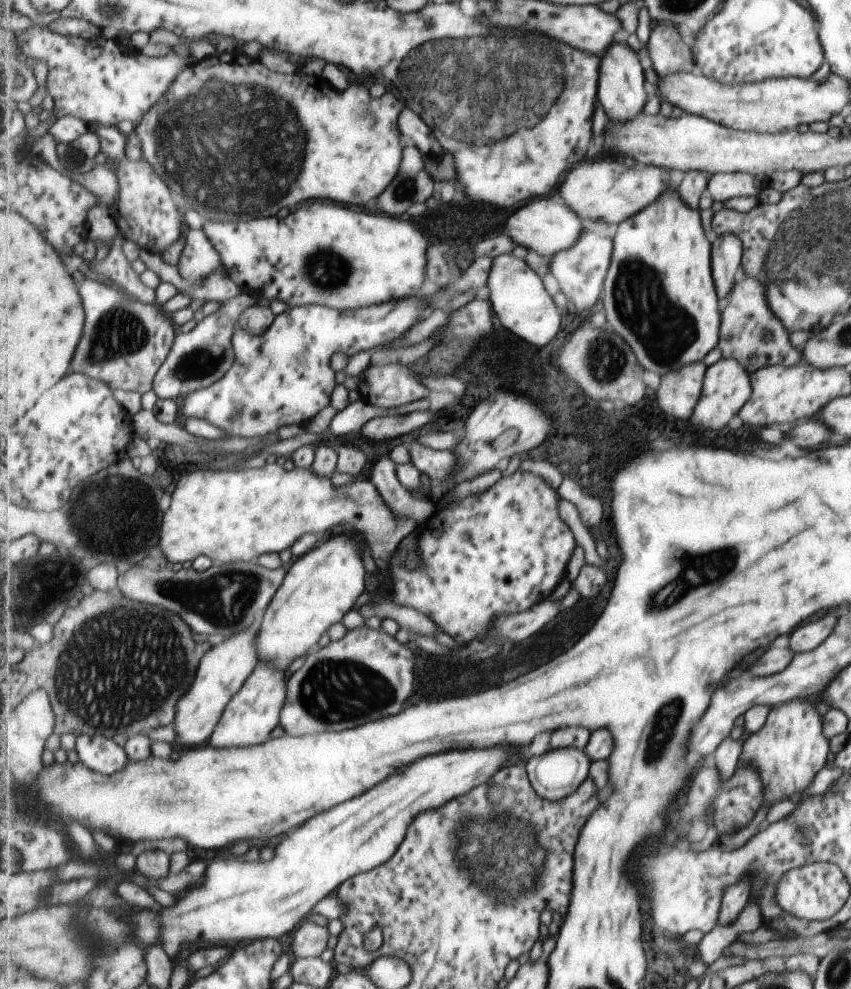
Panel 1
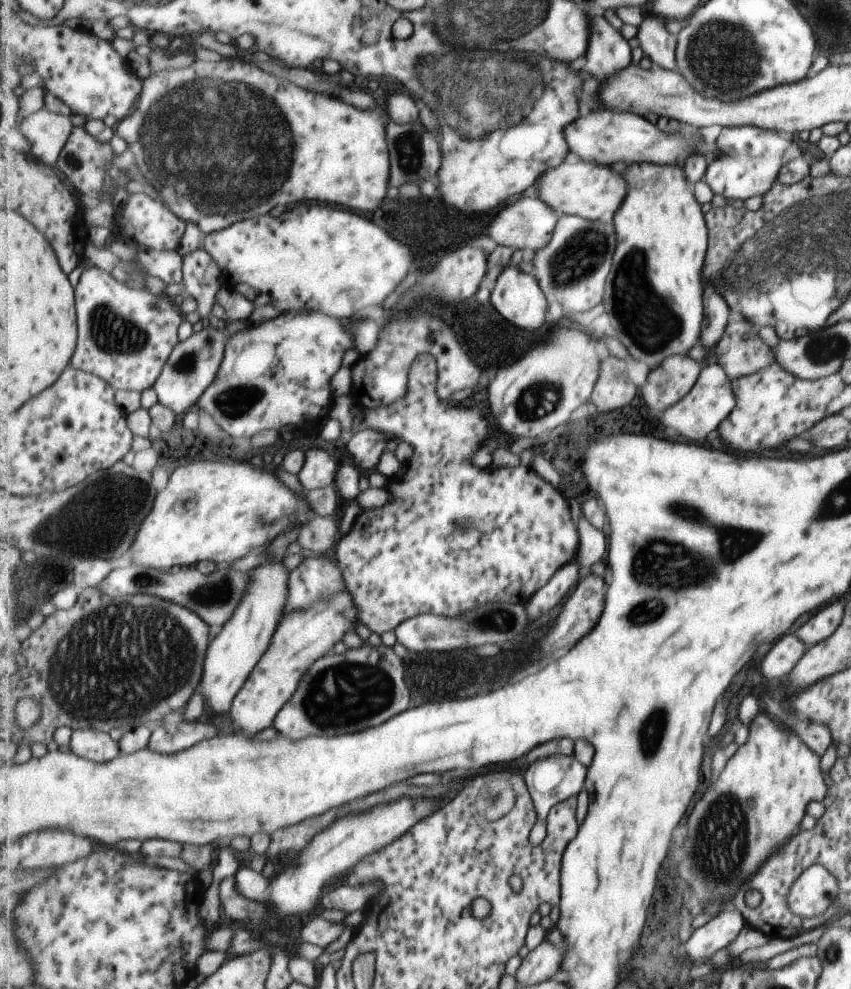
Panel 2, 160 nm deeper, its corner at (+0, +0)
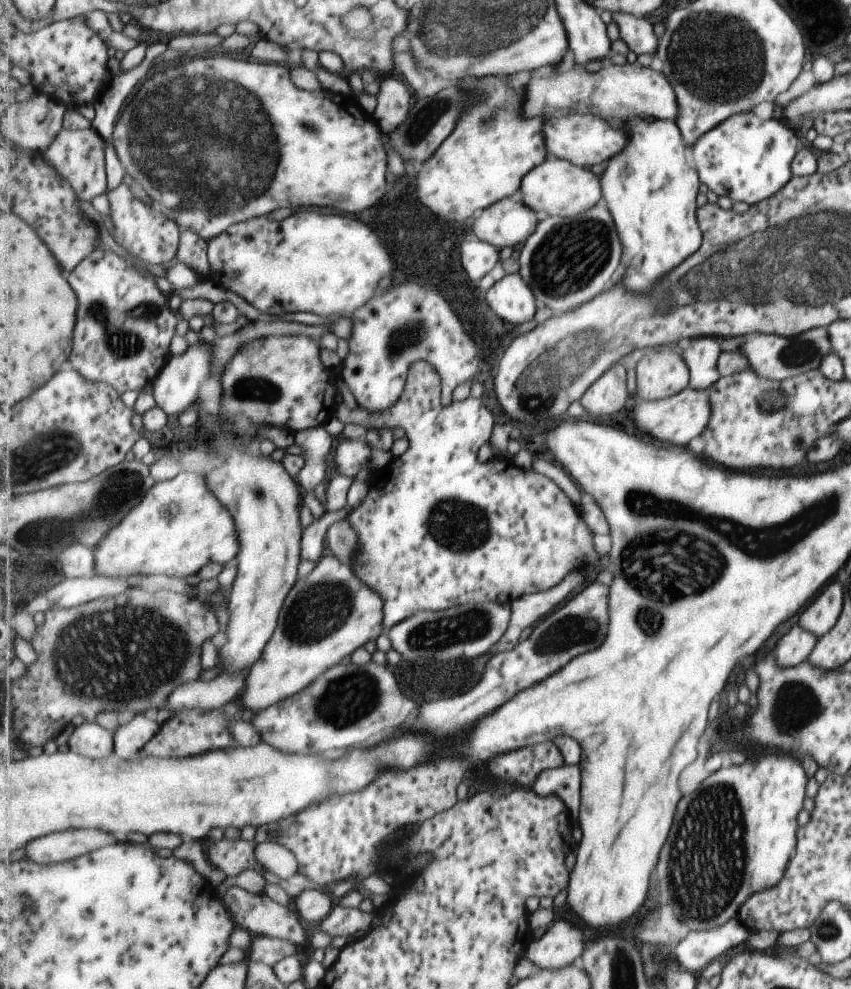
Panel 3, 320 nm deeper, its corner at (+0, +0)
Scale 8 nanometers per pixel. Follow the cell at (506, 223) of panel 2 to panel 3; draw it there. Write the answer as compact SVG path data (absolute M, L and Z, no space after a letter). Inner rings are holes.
M511 196L479 212L472 232L499 250L505 247L514 249L519 243L524 245L537 232L542 217L523 200Z

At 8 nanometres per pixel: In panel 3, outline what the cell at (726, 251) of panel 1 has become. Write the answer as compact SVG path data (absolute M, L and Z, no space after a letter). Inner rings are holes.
M699 336L691 338L689 346L683 352L680 346L676 345L674 352L683 356L687 369L690 370L690 383L688 388L705 391L715 380L719 378L716 368L716 359L719 357L721 340L715 336Z

